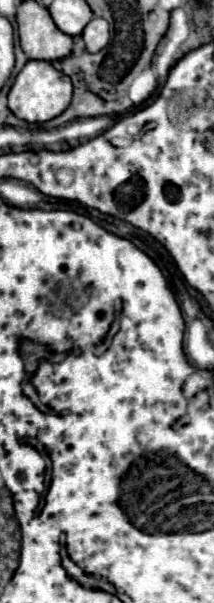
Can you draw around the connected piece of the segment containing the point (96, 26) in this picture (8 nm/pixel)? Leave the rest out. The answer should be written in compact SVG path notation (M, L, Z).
M94 17L86 29L82 31L82 39L86 43L86 51L88 53L98 53L100 49L104 49L110 41L110 27L106 19L98 19Z

